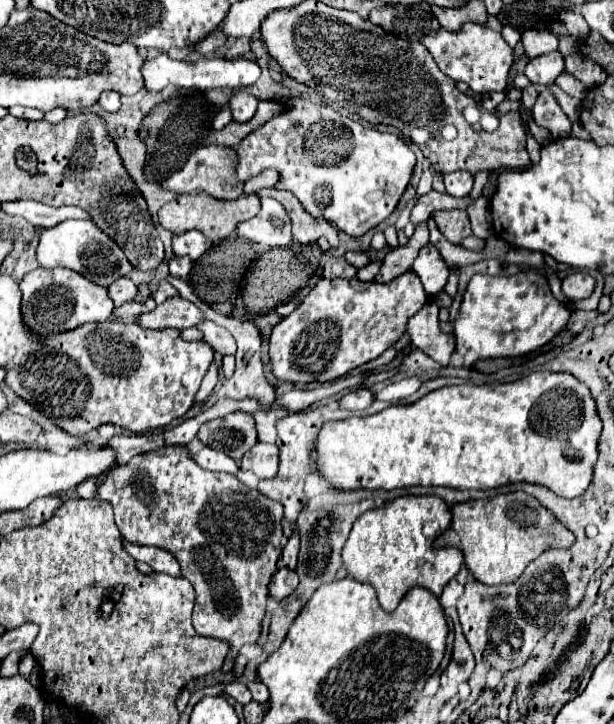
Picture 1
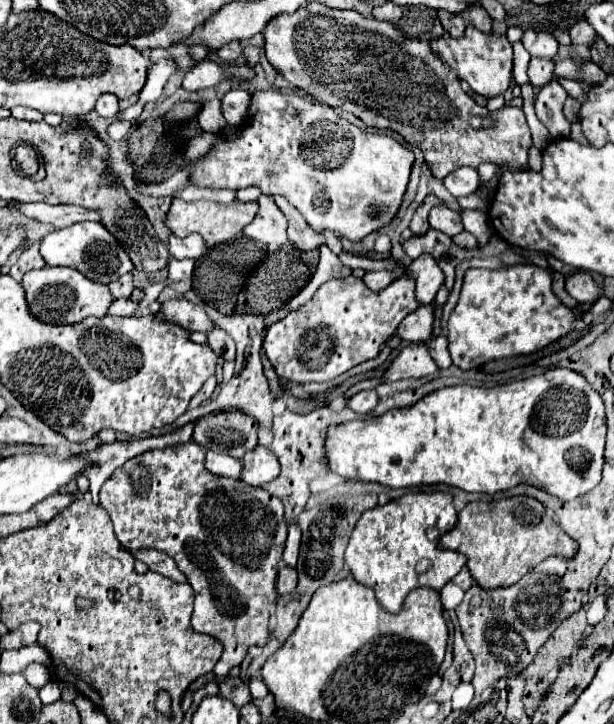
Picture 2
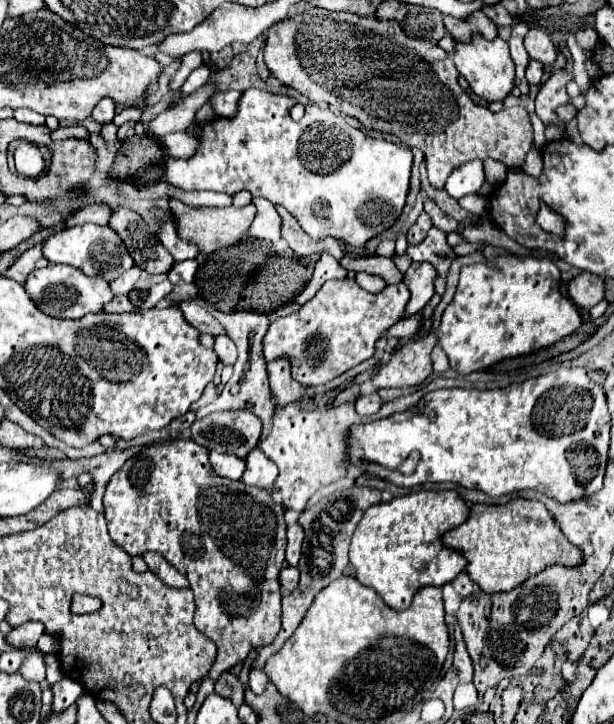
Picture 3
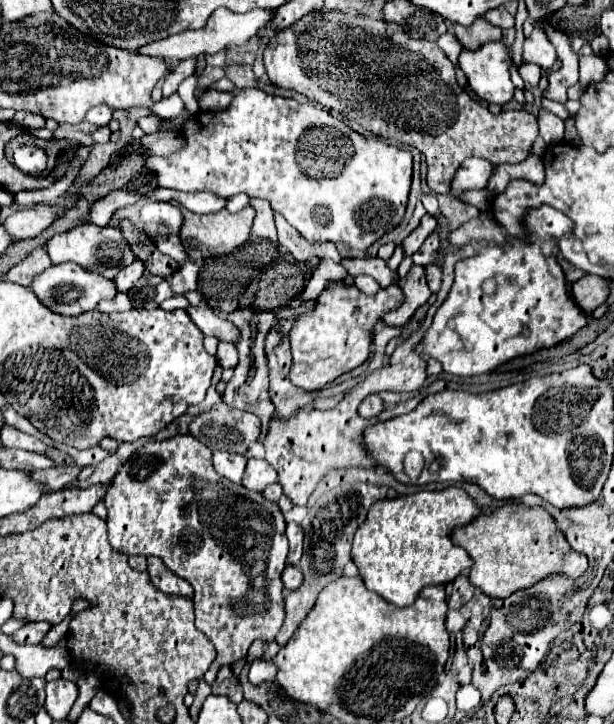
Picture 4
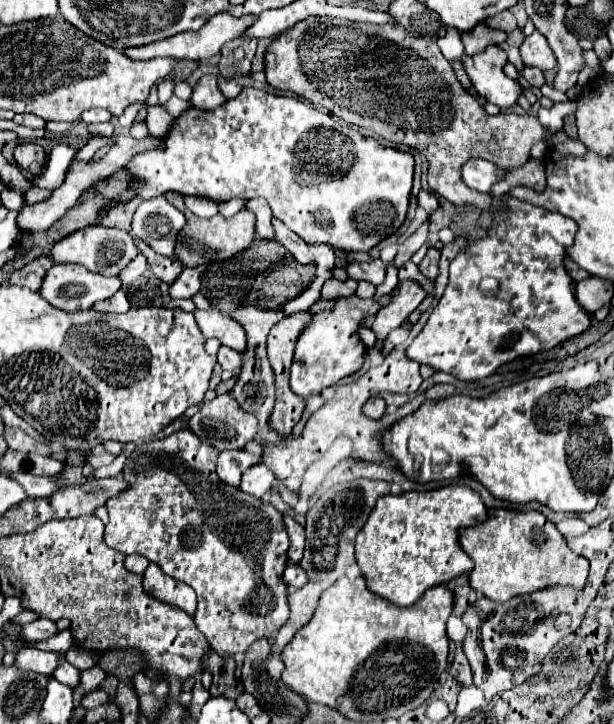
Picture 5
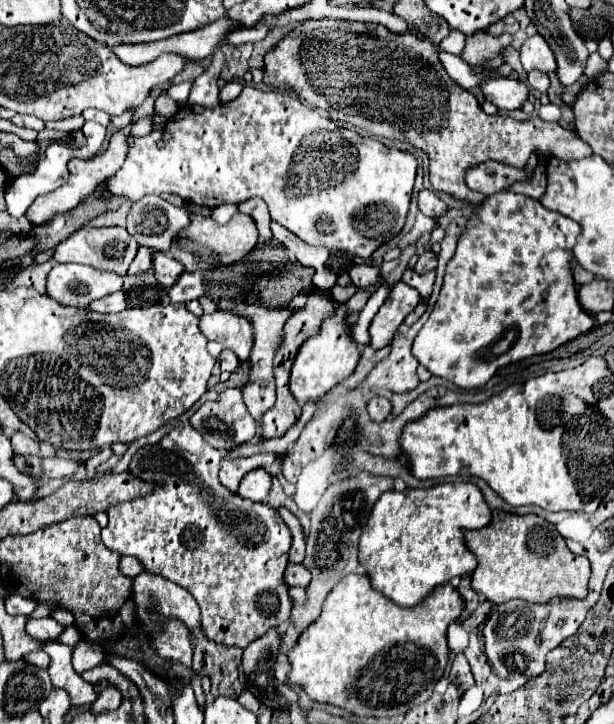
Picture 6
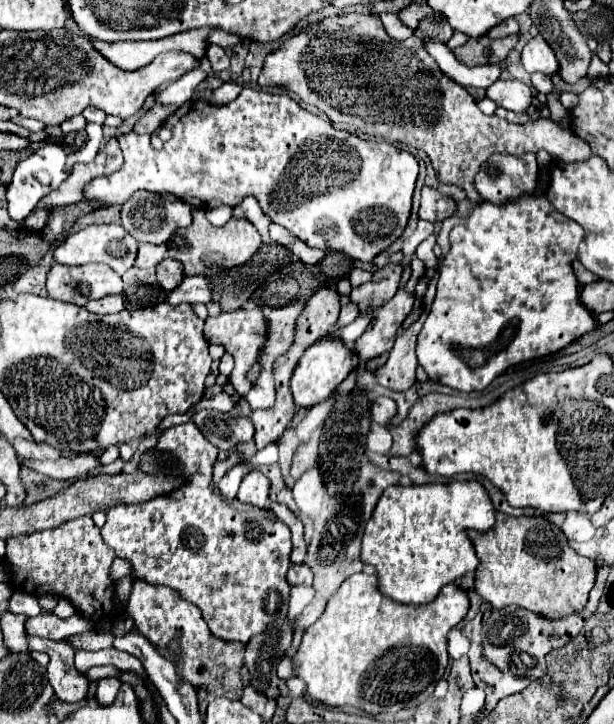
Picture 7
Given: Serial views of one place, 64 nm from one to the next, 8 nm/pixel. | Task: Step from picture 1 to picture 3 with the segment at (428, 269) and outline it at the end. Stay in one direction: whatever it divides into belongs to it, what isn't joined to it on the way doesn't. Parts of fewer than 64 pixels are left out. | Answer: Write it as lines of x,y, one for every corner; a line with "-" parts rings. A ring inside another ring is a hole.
412,262
408,272
404,274
404,284
410,290
410,300
404,310
404,318
420,312
426,302
434,296
434,276
436,270
428,262

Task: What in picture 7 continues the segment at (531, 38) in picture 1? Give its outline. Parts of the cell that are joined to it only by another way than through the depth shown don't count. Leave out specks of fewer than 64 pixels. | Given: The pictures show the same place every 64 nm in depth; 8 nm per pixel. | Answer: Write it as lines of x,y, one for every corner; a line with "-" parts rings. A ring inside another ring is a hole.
542,36
532,38
524,50
522,50
522,66
526,72
542,72
542,74
554,74
558,72
558,60
554,50
548,46
548,42

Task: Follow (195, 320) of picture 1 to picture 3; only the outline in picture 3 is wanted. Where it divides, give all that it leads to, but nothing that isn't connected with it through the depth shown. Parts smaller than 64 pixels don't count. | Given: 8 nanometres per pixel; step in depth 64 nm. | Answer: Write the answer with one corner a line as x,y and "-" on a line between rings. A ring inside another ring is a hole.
182,302
180,310
186,316
186,322
192,324
194,328
198,328
202,334
212,334
212,336
228,334
226,328
208,310
198,306
196,302

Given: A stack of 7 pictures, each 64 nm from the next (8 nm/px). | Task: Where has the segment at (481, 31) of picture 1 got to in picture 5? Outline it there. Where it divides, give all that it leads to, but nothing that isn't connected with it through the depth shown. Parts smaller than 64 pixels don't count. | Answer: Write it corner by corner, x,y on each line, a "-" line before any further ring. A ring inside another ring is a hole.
490,46
486,48
486,52
480,52
478,56
462,58
466,74
470,76
476,92
502,110
514,106
522,94
520,82
508,78
502,72
506,62
506,52
500,46

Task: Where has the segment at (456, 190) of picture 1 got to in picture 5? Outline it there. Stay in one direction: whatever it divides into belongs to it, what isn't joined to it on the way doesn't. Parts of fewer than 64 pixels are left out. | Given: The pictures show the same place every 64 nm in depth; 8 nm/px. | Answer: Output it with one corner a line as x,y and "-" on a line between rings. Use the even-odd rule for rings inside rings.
470,160
462,168
462,180
468,188
478,192
490,192
490,188
504,180
506,170
488,160

